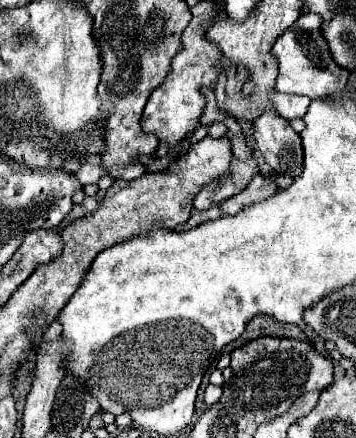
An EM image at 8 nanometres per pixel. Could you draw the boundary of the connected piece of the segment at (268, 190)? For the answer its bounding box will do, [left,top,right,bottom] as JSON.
[179,174,279,230]

